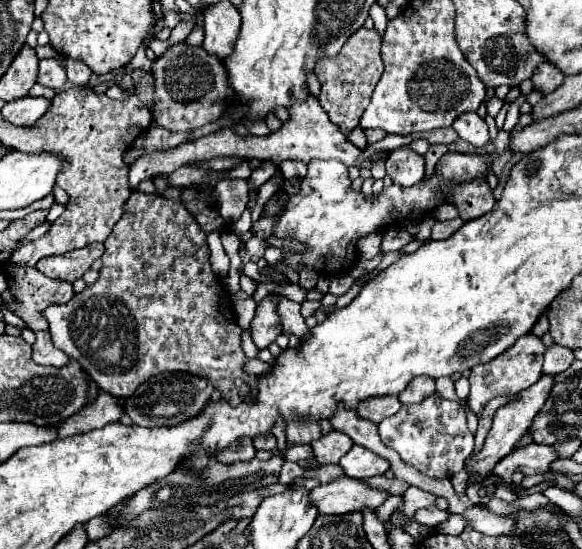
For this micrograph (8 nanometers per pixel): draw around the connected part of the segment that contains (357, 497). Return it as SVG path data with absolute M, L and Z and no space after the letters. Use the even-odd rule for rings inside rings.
M342 476L330 484L314 488L308 494L308 498L318 508L320 514L336 516L336 514L348 514L348 512L362 510L364 506L378 508L388 498L388 494L370 488L360 480Z

